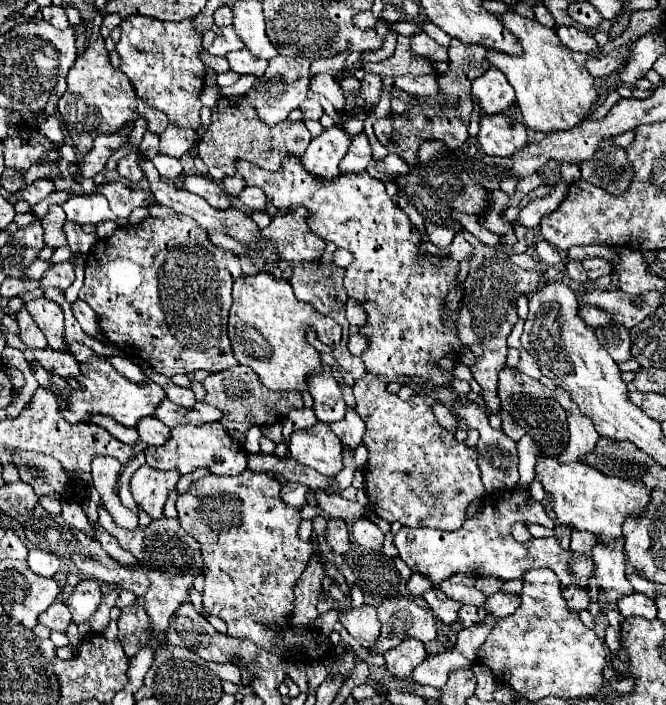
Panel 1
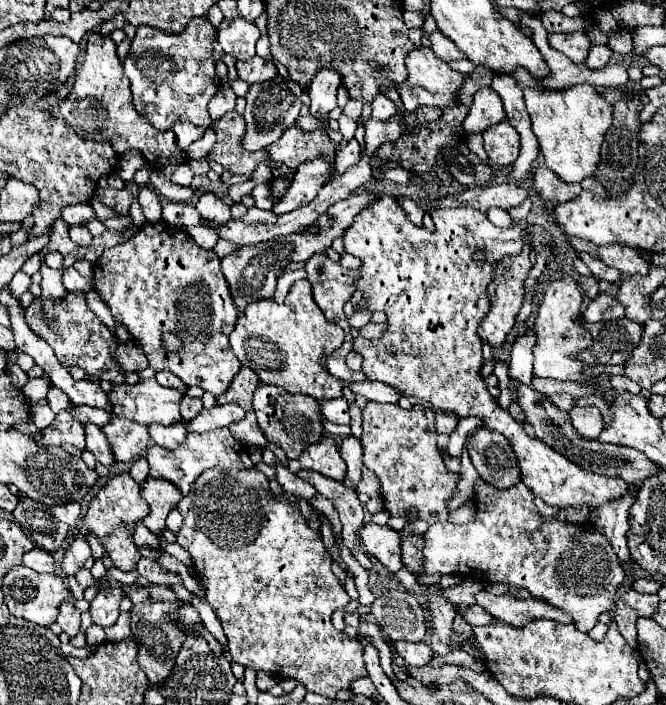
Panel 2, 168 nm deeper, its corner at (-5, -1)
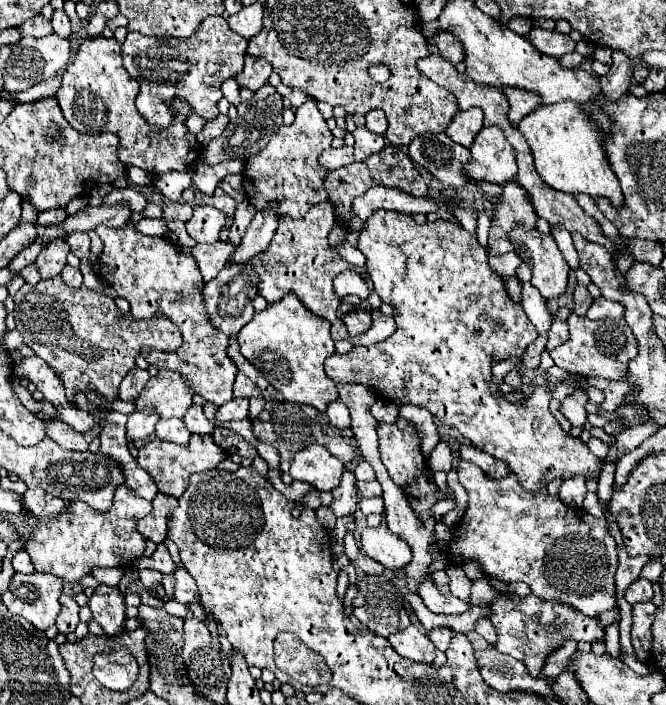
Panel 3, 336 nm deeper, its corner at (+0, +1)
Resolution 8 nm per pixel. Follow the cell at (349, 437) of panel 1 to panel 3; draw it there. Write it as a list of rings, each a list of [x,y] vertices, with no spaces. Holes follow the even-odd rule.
[[[345,470],[343,472],[343,478],[341,478],[341,484],[337,488],[331,490],[333,494],[333,512],[335,516],[349,516],[357,510],[357,504],[359,504],[359,496],[357,496],[357,478],[351,470]]]

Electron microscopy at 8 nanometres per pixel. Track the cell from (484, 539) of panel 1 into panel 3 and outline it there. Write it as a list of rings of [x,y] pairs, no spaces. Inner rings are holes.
[[[459,460],[459,482],[469,494],[469,508],[455,528],[455,536],[447,544],[433,542],[429,546],[431,556],[441,556],[449,550],[449,560],[459,564],[477,562],[487,578],[501,582],[525,582],[535,596],[541,600],[555,600],[567,606],[573,606],[581,614],[595,618],[605,610],[615,608],[615,570],[617,570],[617,546],[613,536],[605,528],[605,518],[595,518],[583,508],[565,506],[559,498],[551,498],[547,492],[529,494],[519,486],[515,474],[505,476],[503,480],[491,480],[479,470],[479,466]]]

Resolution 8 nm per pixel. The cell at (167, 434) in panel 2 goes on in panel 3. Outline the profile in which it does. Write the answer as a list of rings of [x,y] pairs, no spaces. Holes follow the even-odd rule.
[[[175,418],[175,420],[159,420],[159,422],[157,422],[155,436],[157,436],[159,440],[185,446],[185,444],[189,442],[191,432],[187,432],[187,428],[185,428],[185,424],[183,424],[181,418]]]

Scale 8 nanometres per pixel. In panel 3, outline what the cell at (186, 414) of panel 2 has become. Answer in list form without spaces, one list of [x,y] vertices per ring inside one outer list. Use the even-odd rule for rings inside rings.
[[[193,404],[187,410],[187,414],[183,416],[183,422],[191,434],[213,434],[213,430],[215,430],[215,422],[205,418],[203,408],[199,404]]]

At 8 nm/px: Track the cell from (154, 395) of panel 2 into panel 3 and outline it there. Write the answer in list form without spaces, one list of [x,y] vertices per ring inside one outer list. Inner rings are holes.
[[[159,370],[157,376],[149,378],[141,396],[133,400],[137,410],[153,408],[159,418],[183,418],[187,408],[191,406],[193,388],[171,370]]]

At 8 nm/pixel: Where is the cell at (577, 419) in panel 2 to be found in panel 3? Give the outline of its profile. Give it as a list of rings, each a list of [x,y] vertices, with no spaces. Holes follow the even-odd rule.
[[[573,392],[571,396],[567,396],[561,402],[561,414],[575,426],[575,428],[583,428],[587,422],[587,412],[585,412],[585,404],[587,404],[587,394],[585,392]]]

